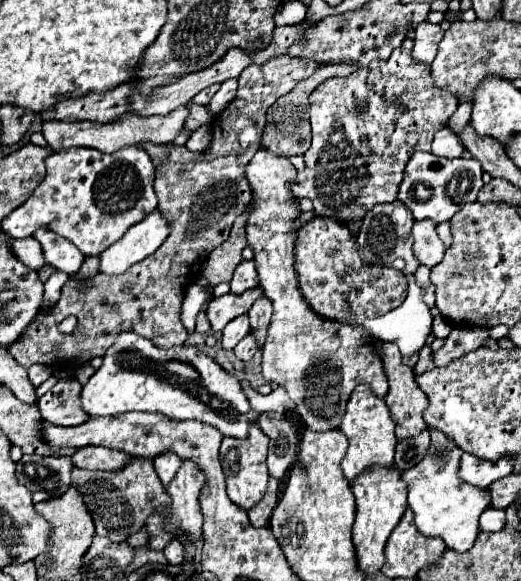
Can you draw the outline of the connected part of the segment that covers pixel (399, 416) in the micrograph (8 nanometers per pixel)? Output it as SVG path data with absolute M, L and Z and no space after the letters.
M382 343L384 371L390 381L390 391L386 395L386 405L390 407L392 419L396 421L396 437L410 439L420 435L428 425L422 413L428 405L426 395L418 389L414 381L414 371L402 363L402 355L396 345Z

